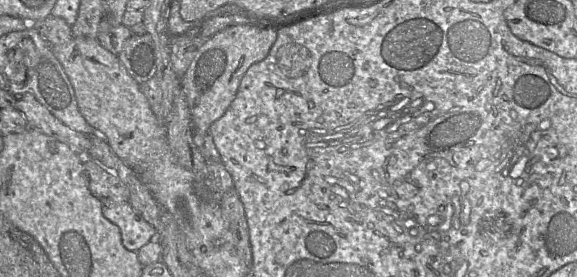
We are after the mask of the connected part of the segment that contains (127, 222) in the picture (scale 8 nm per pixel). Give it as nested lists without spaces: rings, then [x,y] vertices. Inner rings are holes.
[[[129,202],[103,207],[102,213],[119,227],[122,243],[128,250],[137,252],[151,240],[157,240],[156,229]]]

